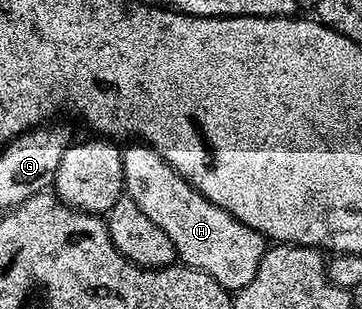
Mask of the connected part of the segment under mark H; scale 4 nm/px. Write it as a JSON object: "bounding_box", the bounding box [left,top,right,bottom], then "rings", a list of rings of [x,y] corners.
{"bounding_box":[122,141,266,293],"rings":[[[136,141],[125,146],[122,154],[124,195],[134,201],[134,205],[138,205],[138,209],[142,209],[166,237],[170,237],[176,258],[183,266],[196,267],[214,277],[214,281],[229,293],[241,291],[254,281],[254,273],[258,273],[258,265],[266,250],[264,236],[250,229],[250,225],[242,225],[242,221],[226,213],[226,209],[218,209],[218,205],[202,197],[202,193],[190,186],[153,147]]]}

